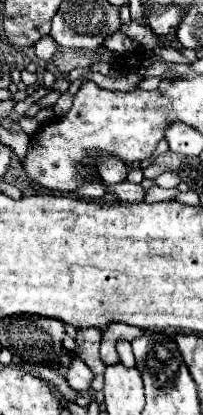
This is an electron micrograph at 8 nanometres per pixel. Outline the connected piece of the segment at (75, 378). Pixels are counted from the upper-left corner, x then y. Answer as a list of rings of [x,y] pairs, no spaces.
[[[73,357],[73,363],[71,363],[71,369],[67,371],[65,375],[67,383],[71,389],[79,391],[79,393],[85,393],[89,387],[91,387],[91,381],[93,381],[93,373],[91,369],[77,357]]]

